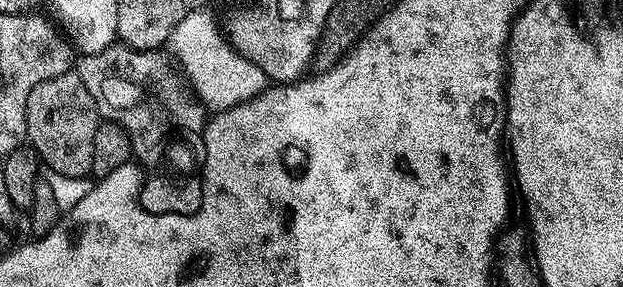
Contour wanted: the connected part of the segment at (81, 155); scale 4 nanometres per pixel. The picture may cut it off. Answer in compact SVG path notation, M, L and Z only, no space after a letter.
M70 73L51 77L51 81L43 81L31 89L31 97L27 97L27 143L37 152L40 162L45 167L55 169L55 173L67 173L67 177L86 177L93 170L95 157L95 129L99 122L97 106L87 93L87 85L83 85L80 74Z

